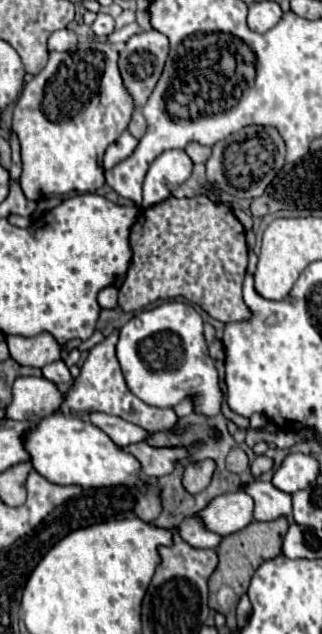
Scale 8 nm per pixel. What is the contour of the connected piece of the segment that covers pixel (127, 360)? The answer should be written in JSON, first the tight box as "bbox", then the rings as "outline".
{"bbox":[118,301,222,415],"outline":[[[168,301],[154,309],[140,311],[122,329],[118,341],[118,361],[122,365],[130,391],[152,407],[174,407],[192,395],[196,413],[218,415],[222,391],[218,387],[218,371],[208,355],[202,333],[202,317],[192,305]]]}

